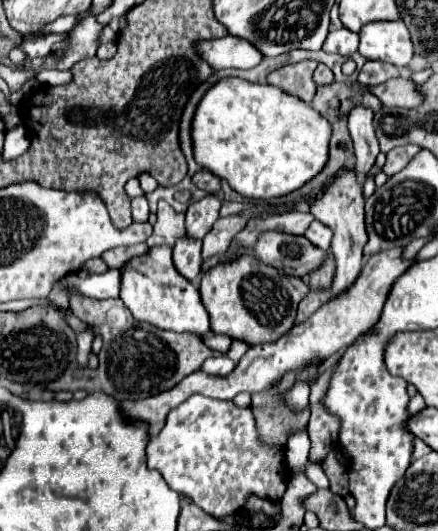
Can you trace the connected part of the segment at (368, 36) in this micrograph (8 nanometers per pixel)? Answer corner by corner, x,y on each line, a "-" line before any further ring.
403,20
371,22
359,32
359,54
367,60
379,60
393,66
407,66
413,58
413,42

